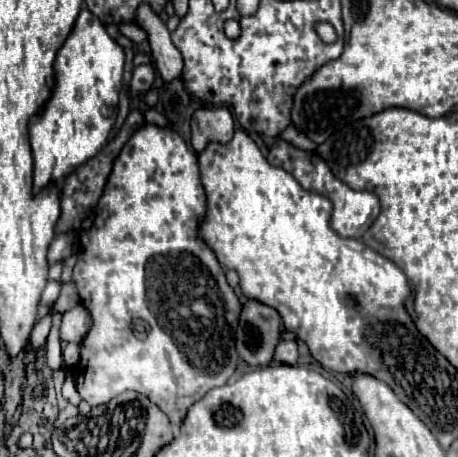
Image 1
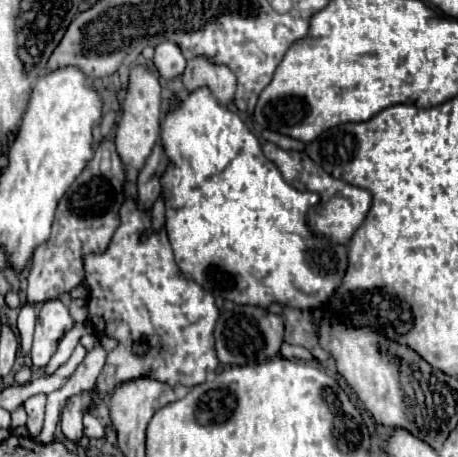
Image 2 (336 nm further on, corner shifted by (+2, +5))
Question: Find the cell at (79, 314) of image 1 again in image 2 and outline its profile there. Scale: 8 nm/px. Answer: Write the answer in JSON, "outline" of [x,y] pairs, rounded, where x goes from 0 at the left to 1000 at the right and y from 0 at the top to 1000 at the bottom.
{"outline":[[[107,656],[90,670],[81,687],[76,744],[68,766],[68,792],[76,805],[103,801],[107,783],[124,766],[124,748],[155,718],[159,718],[159,696],[151,687],[151,674],[133,656]]]}

